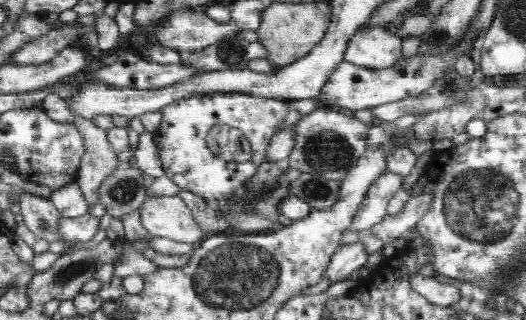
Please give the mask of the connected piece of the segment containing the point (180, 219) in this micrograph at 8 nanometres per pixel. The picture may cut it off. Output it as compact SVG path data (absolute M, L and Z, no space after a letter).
M146 196L138 211L143 227L152 237L192 245L207 237L179 196Z

